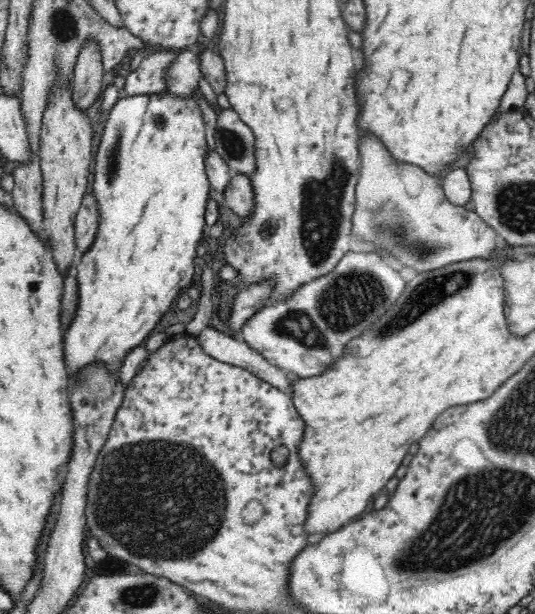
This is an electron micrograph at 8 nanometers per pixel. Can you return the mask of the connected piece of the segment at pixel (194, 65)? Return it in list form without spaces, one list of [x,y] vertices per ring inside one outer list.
[[[195,49],[179,52],[169,68],[167,91],[173,96],[193,96],[199,90],[200,62]]]

